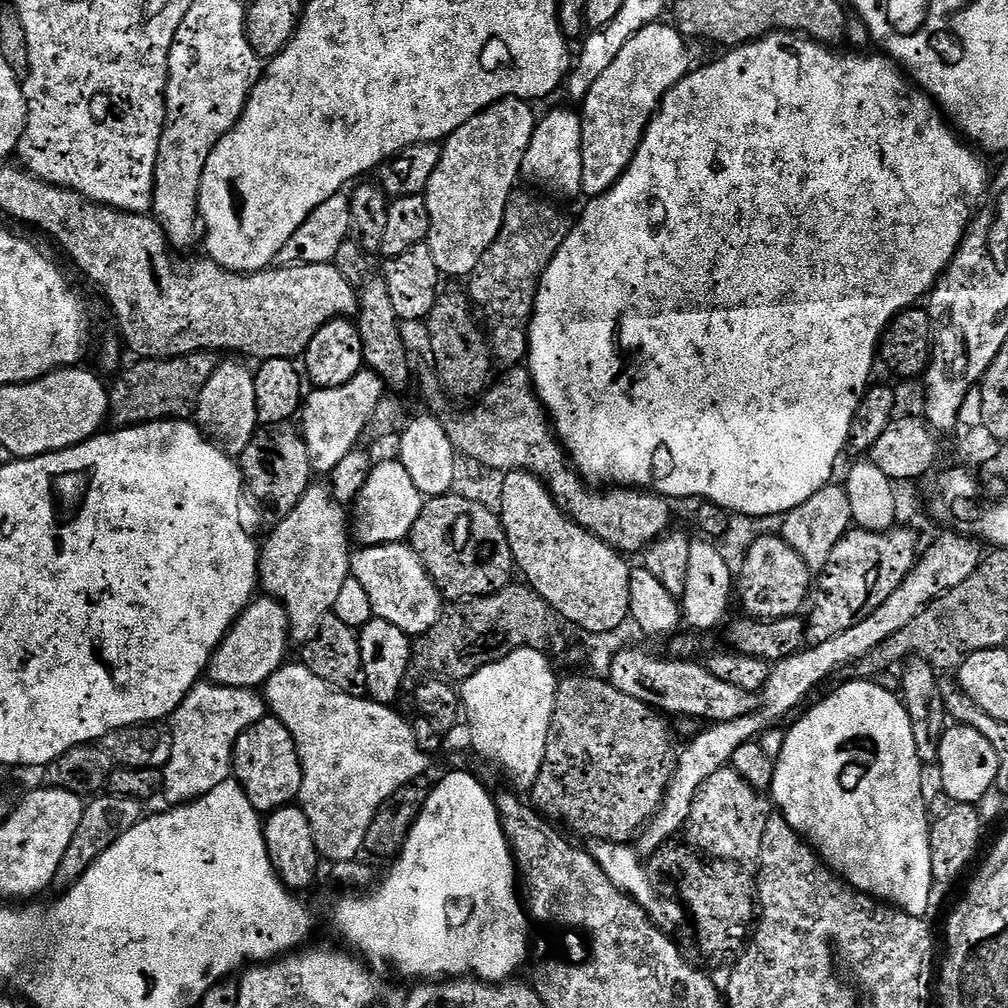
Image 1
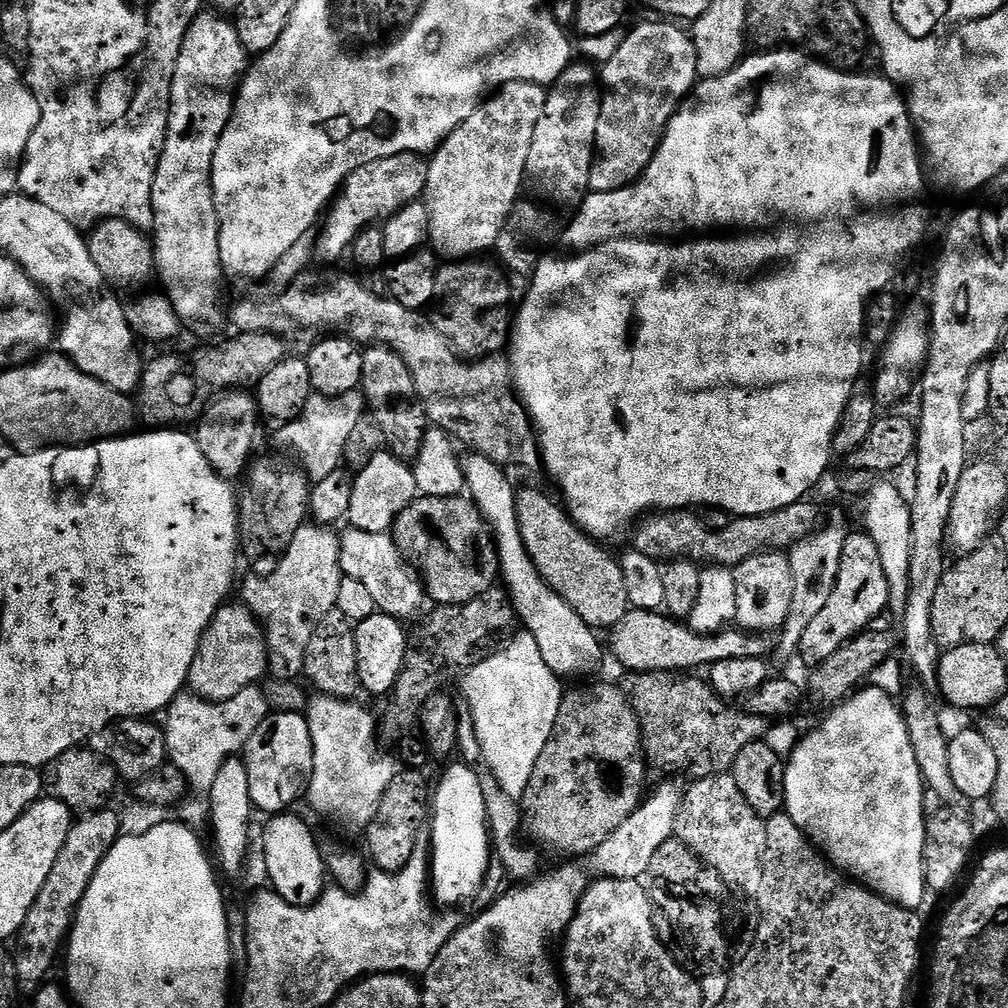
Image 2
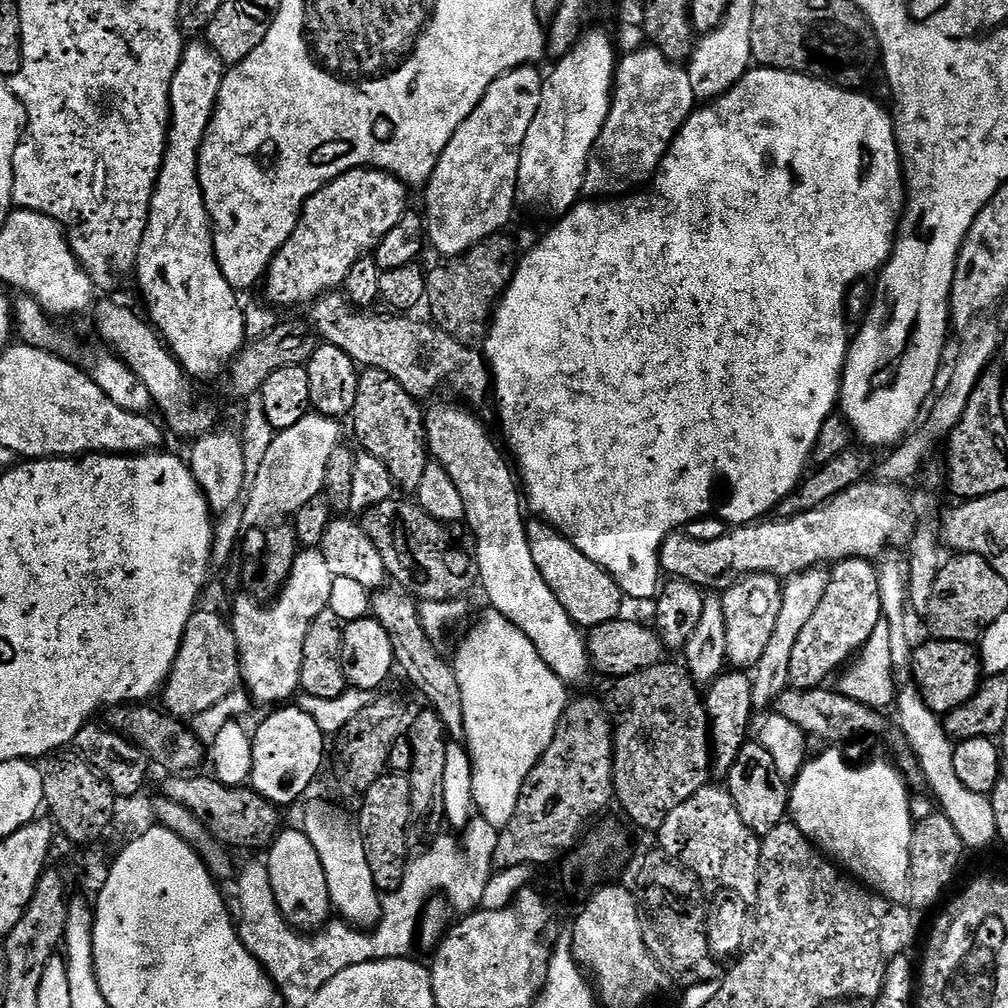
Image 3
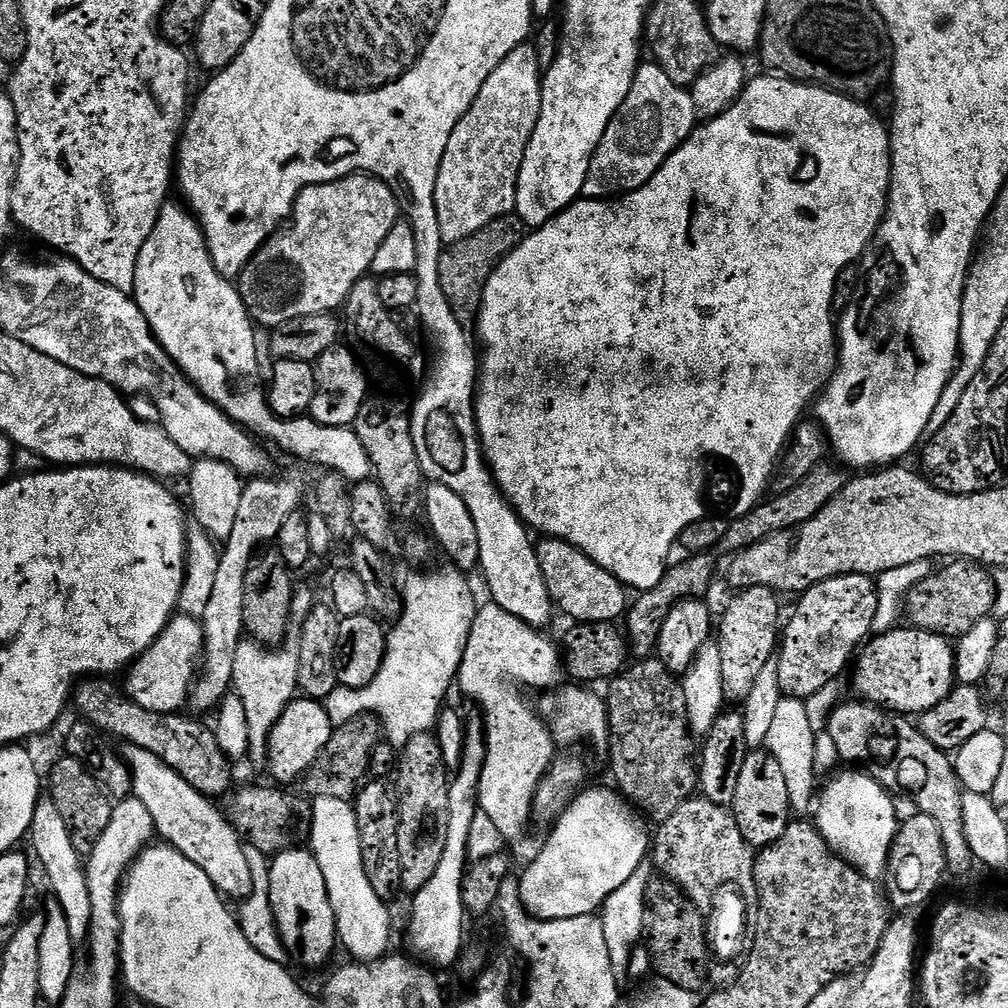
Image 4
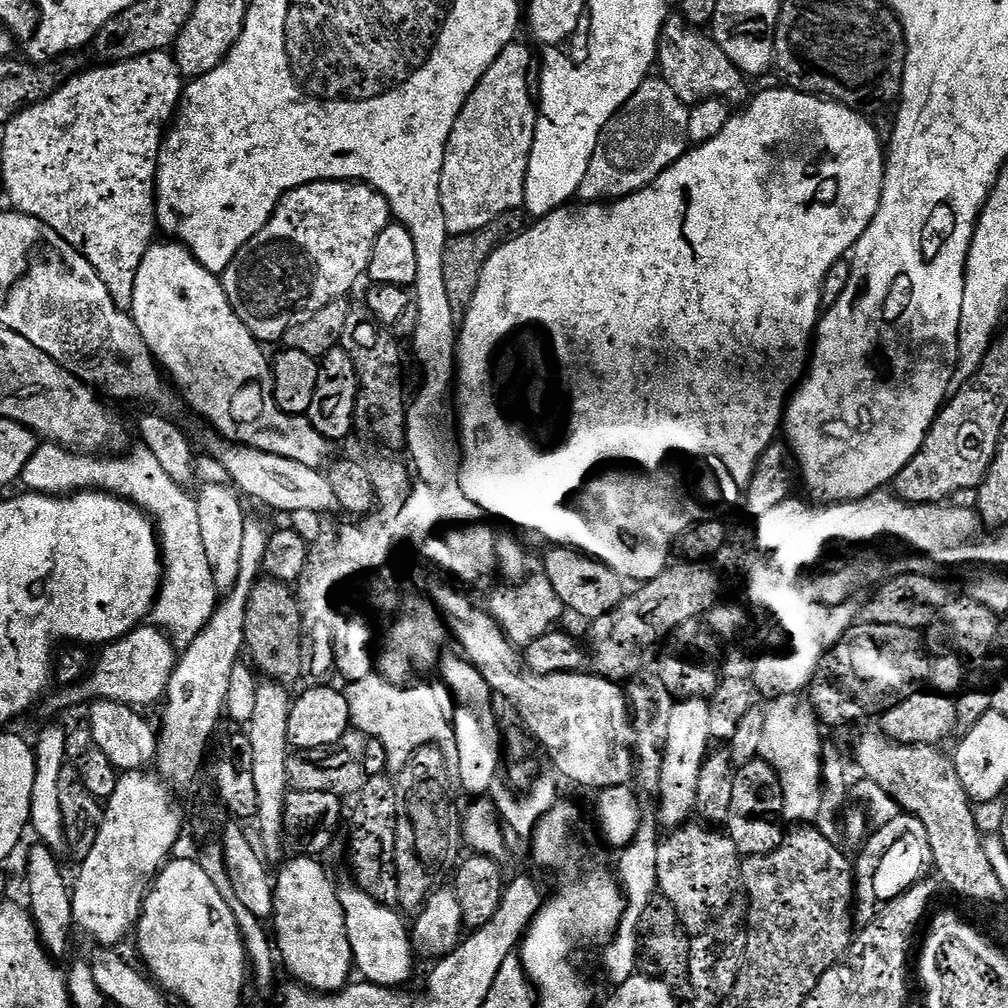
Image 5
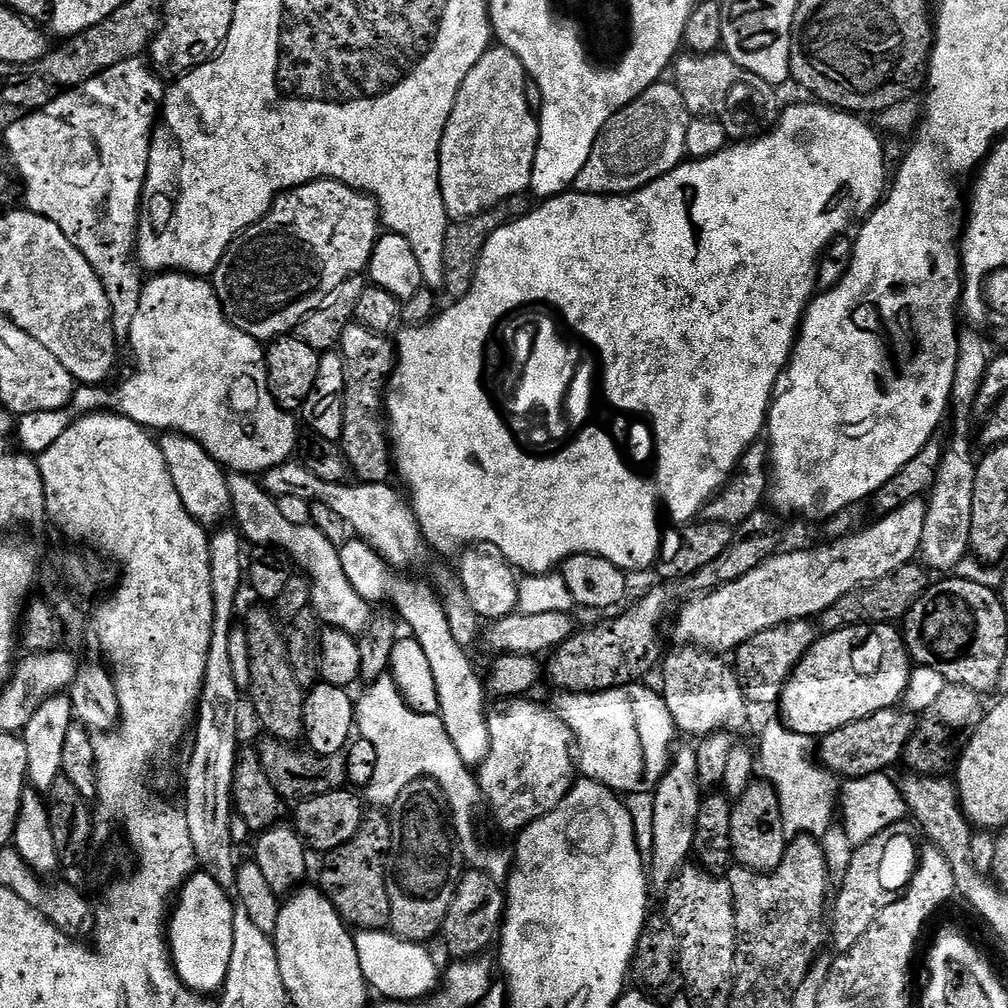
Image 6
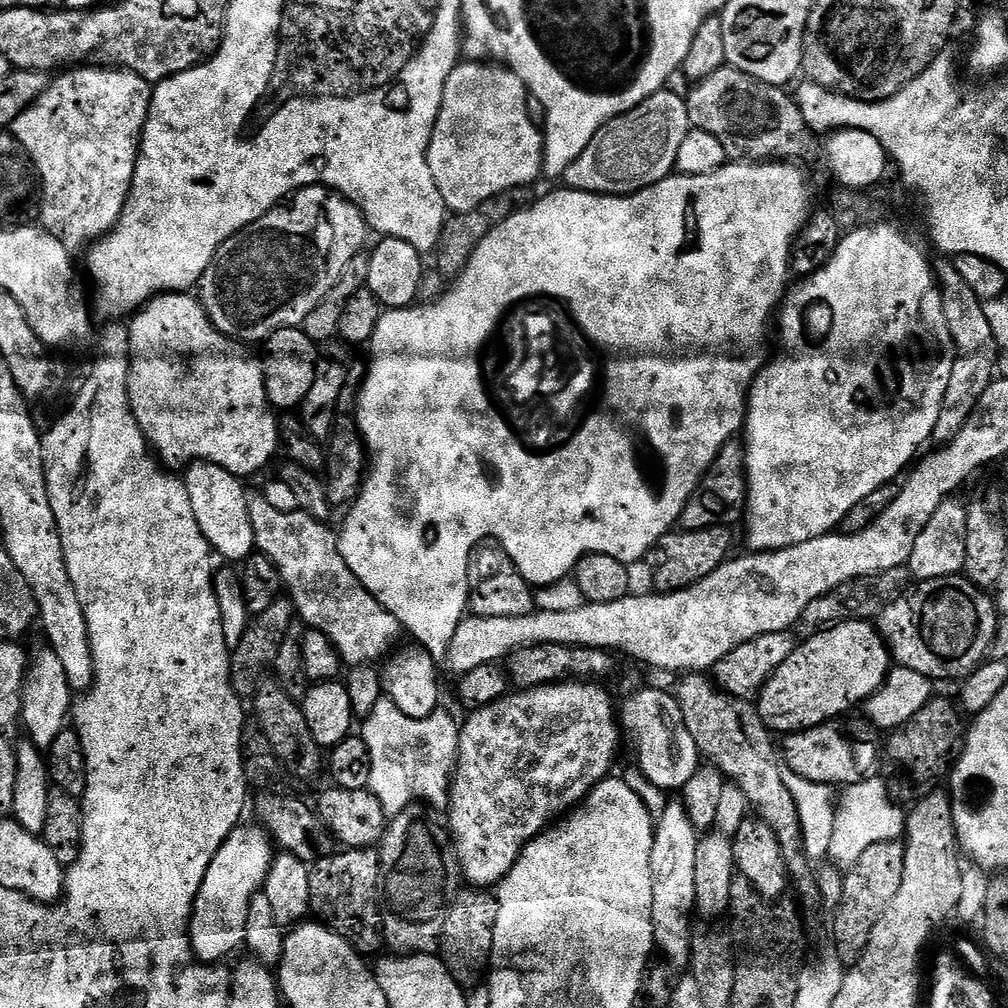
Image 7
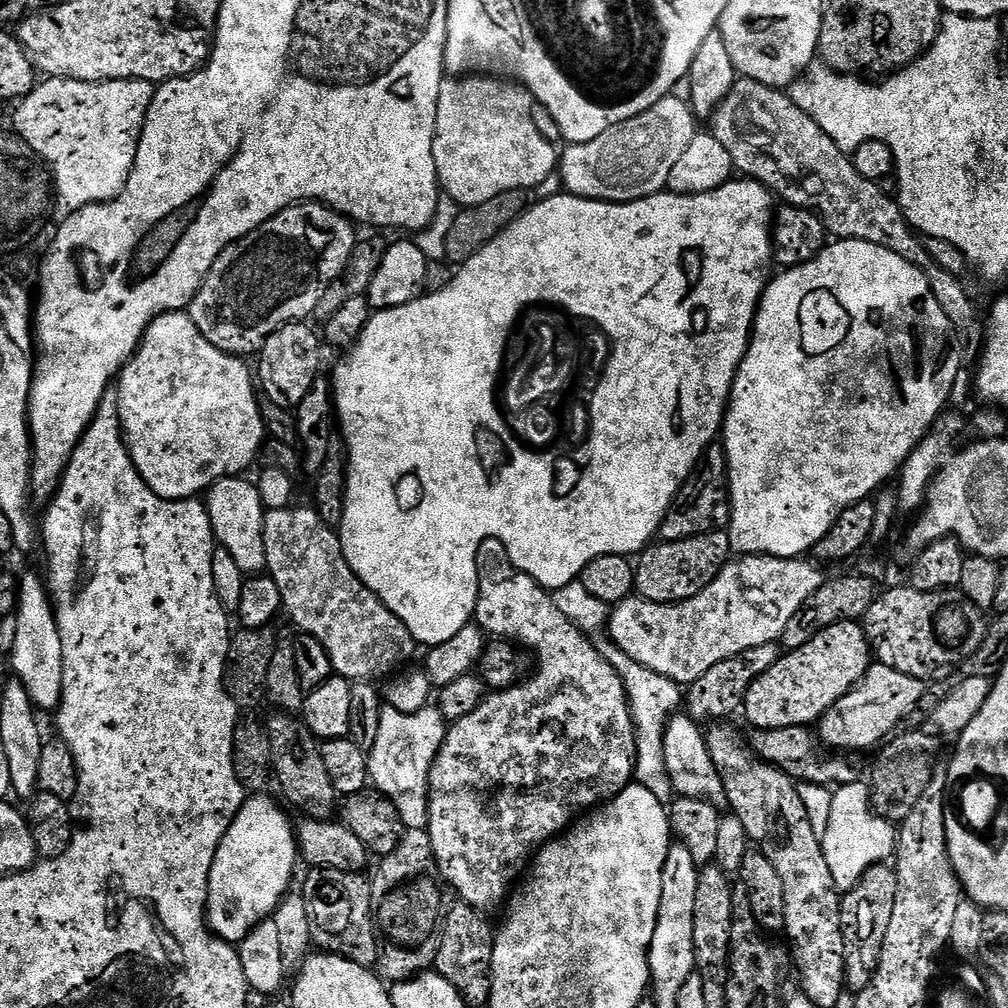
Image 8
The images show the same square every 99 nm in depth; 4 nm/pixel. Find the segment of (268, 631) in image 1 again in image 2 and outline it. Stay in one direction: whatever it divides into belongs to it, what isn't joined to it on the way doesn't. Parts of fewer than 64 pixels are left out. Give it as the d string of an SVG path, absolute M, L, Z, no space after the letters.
M226 602L218 609L210 626L202 634L196 657L190 666L187 687L191 695L201 696L203 700L210 702L226 702L234 698L234 694L242 694L242 690L259 685L268 672L268 646L264 643L264 629L261 628L260 621L243 603L232 603Z

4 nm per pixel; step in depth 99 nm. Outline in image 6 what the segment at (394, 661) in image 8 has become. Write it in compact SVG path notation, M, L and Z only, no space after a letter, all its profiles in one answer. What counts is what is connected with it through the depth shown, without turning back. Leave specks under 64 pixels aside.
M229 473L226 476L227 490L231 498L230 512L241 537L256 544L258 548L273 548L280 551L291 563L304 570L309 583L311 611L323 621L325 627L336 628L353 636L362 634L373 619L372 606L364 600L342 570L339 547L311 523L296 524L279 513L275 499L264 491L263 485L245 473Z

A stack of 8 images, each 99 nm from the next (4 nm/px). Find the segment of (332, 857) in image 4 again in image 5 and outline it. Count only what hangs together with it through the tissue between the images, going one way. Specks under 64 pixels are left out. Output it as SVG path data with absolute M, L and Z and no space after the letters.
M349 886L349 888L341 887L339 889L340 893L340 901L342 902L342 906L344 907L344 917L346 918L346 934L350 938L350 946L352 947L352 963L354 965L355 971L357 973L361 972L363 979L367 981L369 984L383 984L385 988L395 989L397 986L396 984L404 984L407 982L408 979L412 976L412 960L414 961L414 949L412 946L410 936L410 928L409 925L406 923L404 925L405 917L401 915L396 908L387 908L385 904L379 904L378 902L374 902L374 898L370 898L370 894L366 894L362 891L361 888L355 886Z

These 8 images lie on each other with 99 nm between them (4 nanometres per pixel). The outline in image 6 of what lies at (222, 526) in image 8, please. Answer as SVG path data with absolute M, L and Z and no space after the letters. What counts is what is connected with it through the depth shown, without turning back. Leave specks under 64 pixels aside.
M168 434L159 441L162 454L166 458L166 466L170 470L170 478L174 478L174 490L178 490L178 498L182 498L182 506L186 506L189 514L201 526L216 524L225 515L229 515L231 498L227 490L225 471L209 452L196 440L188 436Z

